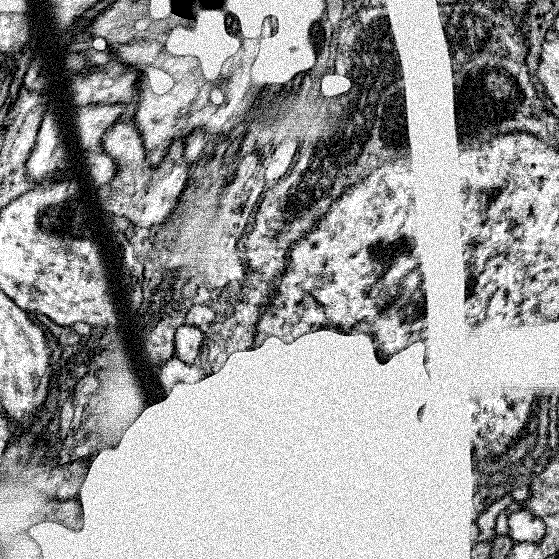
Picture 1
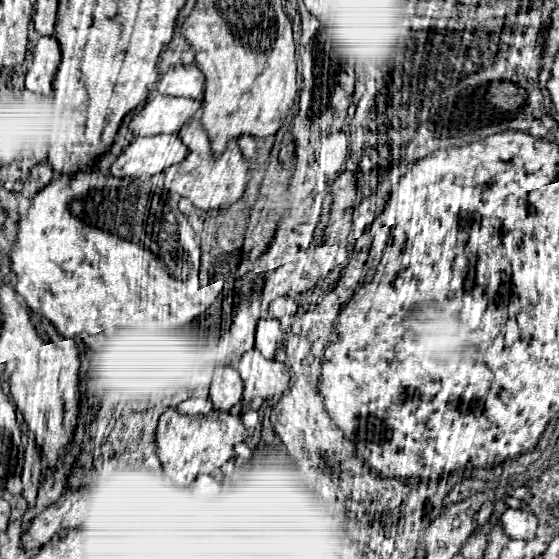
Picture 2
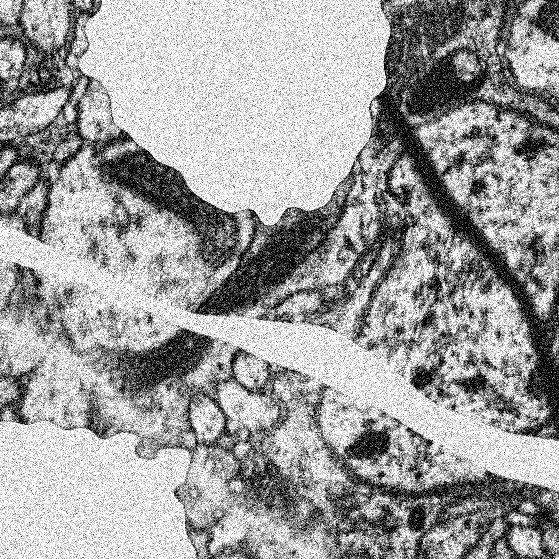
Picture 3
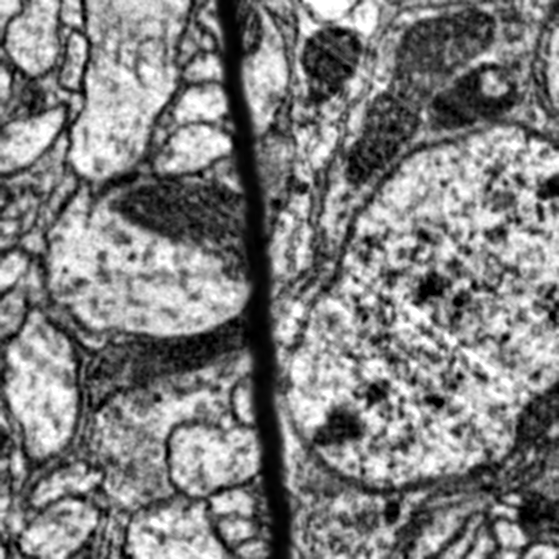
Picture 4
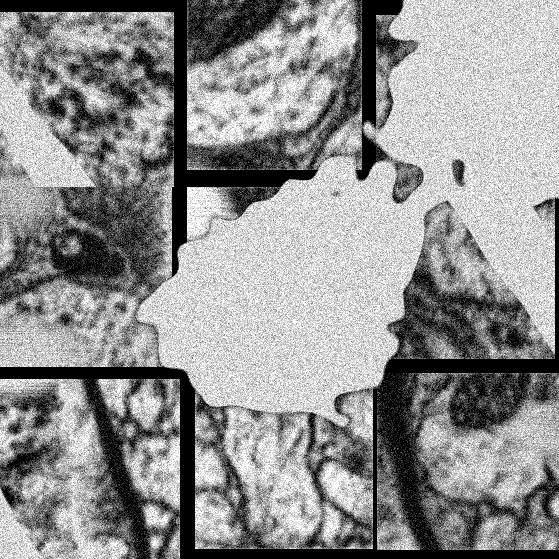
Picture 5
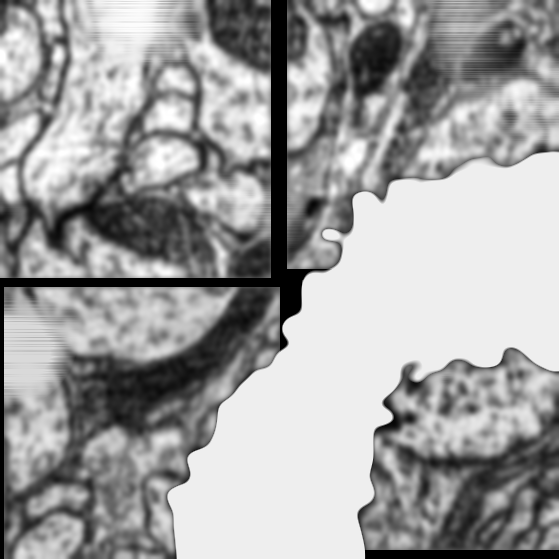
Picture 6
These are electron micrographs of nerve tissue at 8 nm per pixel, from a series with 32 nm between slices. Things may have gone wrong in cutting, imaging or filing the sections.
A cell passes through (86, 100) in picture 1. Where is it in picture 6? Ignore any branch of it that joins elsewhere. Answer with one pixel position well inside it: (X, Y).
(176, 77)

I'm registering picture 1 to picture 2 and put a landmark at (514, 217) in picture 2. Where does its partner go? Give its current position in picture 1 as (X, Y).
(493, 232)

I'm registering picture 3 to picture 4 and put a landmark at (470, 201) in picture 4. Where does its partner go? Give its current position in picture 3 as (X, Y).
(446, 168)

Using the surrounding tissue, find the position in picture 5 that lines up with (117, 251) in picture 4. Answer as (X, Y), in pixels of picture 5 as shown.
(296, 43)

